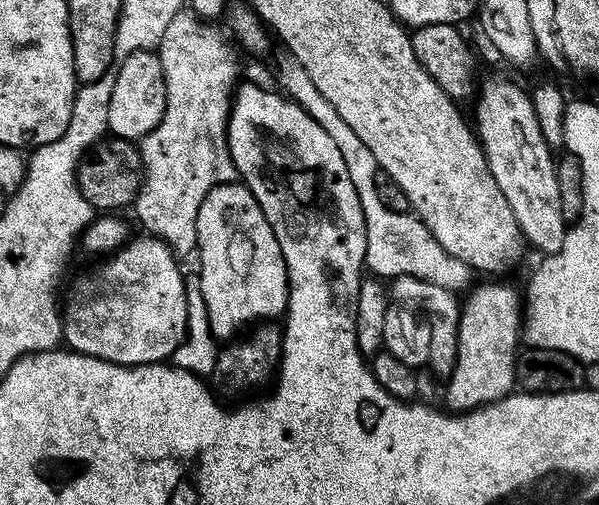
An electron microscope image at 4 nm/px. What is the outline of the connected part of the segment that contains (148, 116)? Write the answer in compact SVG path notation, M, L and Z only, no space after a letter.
M143 49L131 53L119 62L114 79L114 91L110 95L108 133L121 141L139 142L154 131L166 111L166 80L163 79L162 63L156 51Z

